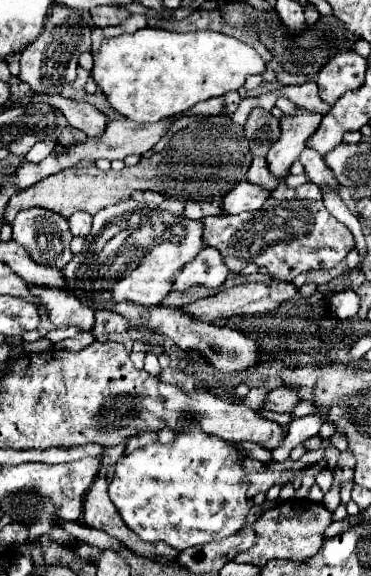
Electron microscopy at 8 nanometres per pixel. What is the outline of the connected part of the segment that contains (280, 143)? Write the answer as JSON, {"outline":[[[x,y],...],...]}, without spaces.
{"outline":[[[296,107],[292,115],[280,117],[280,139],[272,145],[266,155],[268,169],[280,179],[288,175],[290,165],[298,161],[302,149],[306,147],[306,139],[318,129],[322,115],[314,111],[306,111]]]}

